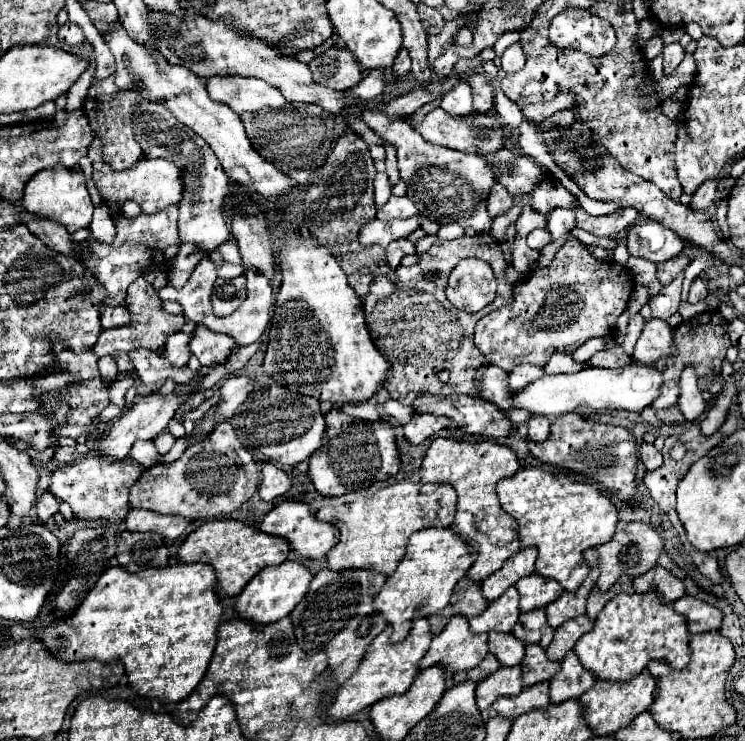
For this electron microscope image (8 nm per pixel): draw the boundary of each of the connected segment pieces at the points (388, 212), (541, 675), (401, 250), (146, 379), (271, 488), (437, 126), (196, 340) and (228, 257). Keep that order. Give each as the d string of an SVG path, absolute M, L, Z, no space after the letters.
M389 197L389 201L379 209L379 219L409 219L416 216L418 209L407 197Z
M539 645L525 647L525 659L521 663L525 689L537 683L543 683L543 681L551 681L559 669L561 669L561 663L549 661L545 651Z
M401 239L401 241L393 241L389 247L387 247L387 261L389 261L389 267L391 269L397 269L401 259L405 255L415 255L415 243L407 241L407 239Z
M137 349L137 353L129 353L135 373L139 375L143 385L155 385L157 381L175 381L177 385L189 385L193 379L197 379L197 373L193 373L189 367L173 367L167 359L163 361L161 355L149 353L145 349Z
M263 463L261 469L261 485L259 485L259 495L263 501L273 501L275 497L285 495L291 489L291 479L287 473L273 463Z
M441 107L433 109L423 121L419 123L411 123L423 137L425 141L431 141L435 145L443 145L443 147L451 147L457 151L465 151L465 153L495 153L499 149L505 149L505 129L501 119L493 117L493 115L479 115L479 113L469 113L467 117L455 117L449 115L447 111L443 111Z
M199 325L193 333L193 341L191 341L191 353L201 361L203 367L211 367L211 365L221 365L223 361L227 361L233 351L235 351L235 341L229 335L223 333L213 333L207 327Z
M231 239L231 241L227 241L227 243L223 243L221 247L219 247L219 251L221 251L221 255L225 257L225 261L229 261L229 263L233 263L233 265L241 265L241 253L239 253L239 247L237 247L237 243Z

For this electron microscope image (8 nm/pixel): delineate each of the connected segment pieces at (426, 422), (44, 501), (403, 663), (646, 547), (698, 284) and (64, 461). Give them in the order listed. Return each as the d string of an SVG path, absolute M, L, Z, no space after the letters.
M417 415L411 423L403 427L407 441L413 445L423 443L425 439L433 437L441 429L455 429L457 425L449 417L439 417L439 415Z
M45 491L45 493L39 497L37 505L35 505L39 521L41 521L41 523L47 523L47 521L59 511L59 503L61 503L61 501L57 501L51 491Z
M417 617L413 621L413 629L411 633L407 635L405 641L397 643L397 645L391 645L389 643L389 637L391 637L391 627L387 625L381 635L375 637L375 641L369 645L369 649L365 651L357 671L343 683L343 687L337 691L331 707L327 707L327 715L335 721L343 721L355 713L359 713L361 709L367 709L371 707L373 703L385 699L385 697L391 697L391 695L401 695L405 693L415 675L417 675L417 665L421 661L421 657L427 653L429 649L429 643L431 643L431 631L429 631L429 623L425 617Z
M627 523L623 525L609 543L595 547L597 551L597 567L601 569L597 587L605 593L611 589L611 585L621 577L621 575L629 575L629 577L639 577L643 573L647 573L651 567L655 567L661 551L663 551L663 539L659 537L657 531L653 531L649 525L645 523Z
M695 279L693 285L691 285L691 291L689 291L689 303L699 303L707 297L707 287L703 283L703 279Z
M59 447L55 453L55 461L59 461L61 465L69 465L75 463L79 459L79 453L75 447Z

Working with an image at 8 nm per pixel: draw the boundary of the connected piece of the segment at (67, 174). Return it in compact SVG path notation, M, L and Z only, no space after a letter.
M55 165L49 169L37 171L25 187L25 195L21 199L21 205L31 213L41 213L43 217L49 217L51 221L65 225L65 229L69 233L75 233L79 229L87 229L91 223L91 217L93 217L93 203L87 193L87 187L85 187L83 173L65 169L63 165Z

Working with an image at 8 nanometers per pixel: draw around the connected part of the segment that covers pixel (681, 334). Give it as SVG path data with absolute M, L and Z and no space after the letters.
M705 311L685 323L681 323L675 329L675 337L677 337L677 353L675 357L665 357L665 361L657 361L657 369L661 369L663 377L665 377L665 385L661 387L661 397L651 405L653 409L665 409L665 407L673 407L677 405L679 399L679 377L681 371L689 365L695 367L697 379L699 379L699 389L709 389L713 383L713 373L721 371L725 353L729 349L729 335L727 335L727 321L721 317L719 311Z

